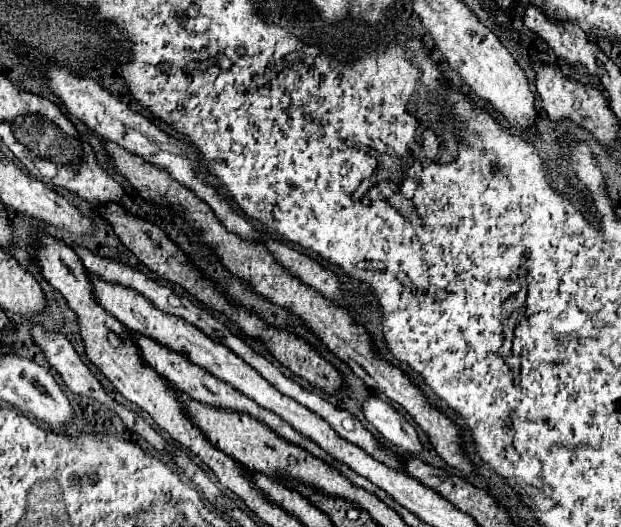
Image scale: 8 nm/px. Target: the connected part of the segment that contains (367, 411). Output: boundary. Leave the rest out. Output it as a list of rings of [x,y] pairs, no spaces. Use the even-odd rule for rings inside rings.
[[[366,397],[362,403],[362,413],[366,421],[392,445],[408,453],[422,451],[422,443],[418,439],[416,429],[408,421],[404,421],[404,417],[396,413],[396,409],[390,407],[386,401],[380,401],[376,397]]]

